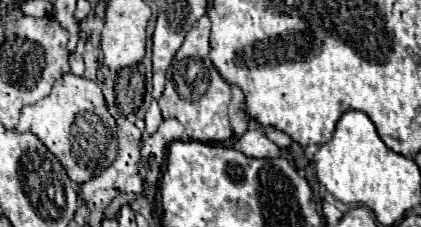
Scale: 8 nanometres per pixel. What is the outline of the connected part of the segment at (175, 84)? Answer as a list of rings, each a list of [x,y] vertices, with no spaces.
[[[203,16],[195,28],[185,36],[175,60],[171,62],[165,92],[159,100],[159,108],[165,120],[175,118],[185,126],[185,132],[193,140],[201,142],[225,142],[233,136],[229,126],[229,102],[231,88],[215,72],[215,66],[209,60],[209,30],[211,22]]]

